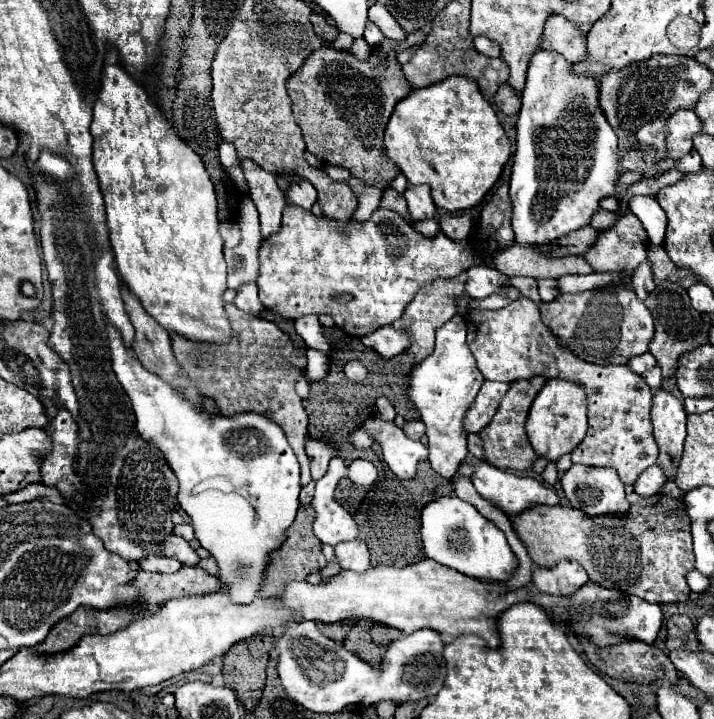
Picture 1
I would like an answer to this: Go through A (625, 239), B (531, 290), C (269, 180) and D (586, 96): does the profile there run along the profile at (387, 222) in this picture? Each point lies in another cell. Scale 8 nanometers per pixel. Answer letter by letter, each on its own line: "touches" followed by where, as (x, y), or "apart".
A: touches (589, 263)
B: touches (524, 276)
C: touches (280, 223)
D: touches (523, 245)

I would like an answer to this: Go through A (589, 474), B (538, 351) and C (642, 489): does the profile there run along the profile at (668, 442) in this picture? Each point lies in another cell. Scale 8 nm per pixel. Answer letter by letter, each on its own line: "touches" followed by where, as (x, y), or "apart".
A: apart
B: touches (652, 427)
C: touches (662, 470)

